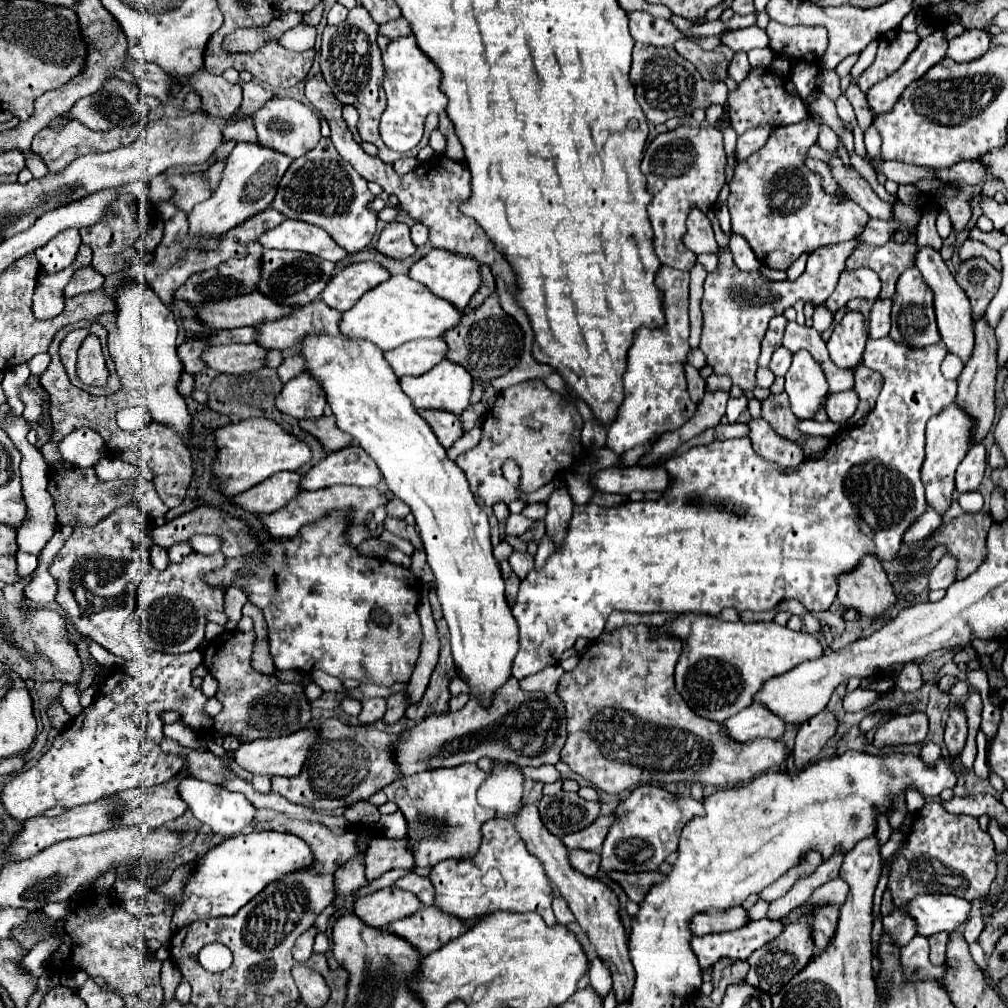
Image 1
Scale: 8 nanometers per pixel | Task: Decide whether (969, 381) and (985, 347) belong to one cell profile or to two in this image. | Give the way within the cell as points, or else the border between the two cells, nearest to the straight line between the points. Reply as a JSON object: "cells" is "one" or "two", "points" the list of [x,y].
{"cells":"one","points":[[970,372]]}

